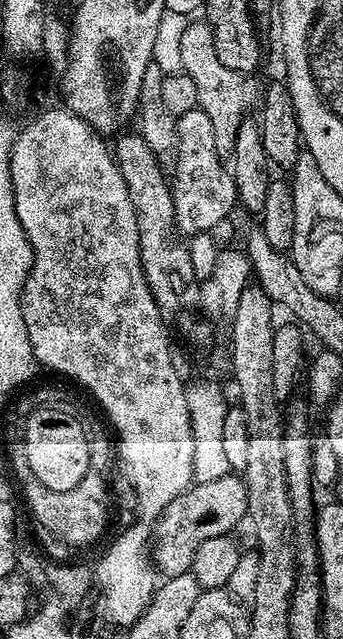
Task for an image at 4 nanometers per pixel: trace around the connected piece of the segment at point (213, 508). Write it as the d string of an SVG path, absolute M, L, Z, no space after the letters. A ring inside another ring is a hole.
M228 473L221 478L196 482L183 490L165 508L154 523L150 539L150 557L159 573L165 579L187 574L191 571L194 552L198 552L206 540L214 536L231 535L232 529L245 521L248 513L248 489L243 477Z

